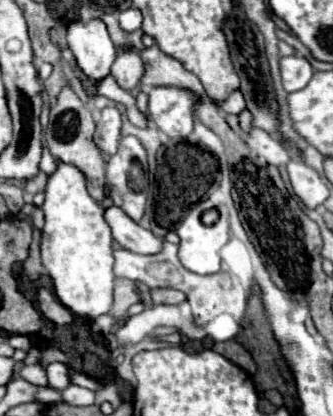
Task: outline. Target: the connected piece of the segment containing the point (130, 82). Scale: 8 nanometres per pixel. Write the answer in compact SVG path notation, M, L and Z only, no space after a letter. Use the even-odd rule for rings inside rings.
M119 53L111 67L111 75L119 87L133 89L141 81L141 75L143 75L141 57L137 53Z

